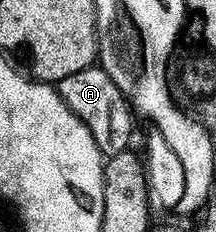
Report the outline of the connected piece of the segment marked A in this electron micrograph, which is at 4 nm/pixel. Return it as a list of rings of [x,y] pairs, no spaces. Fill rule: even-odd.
[[[91,66],[76,70],[76,74],[68,74],[68,78],[57,81],[56,87],[68,110],[72,110],[72,114],[76,114],[76,118],[88,126],[103,157],[115,156],[131,147],[130,135],[134,132],[132,124],[136,118],[130,101],[102,67]]]

